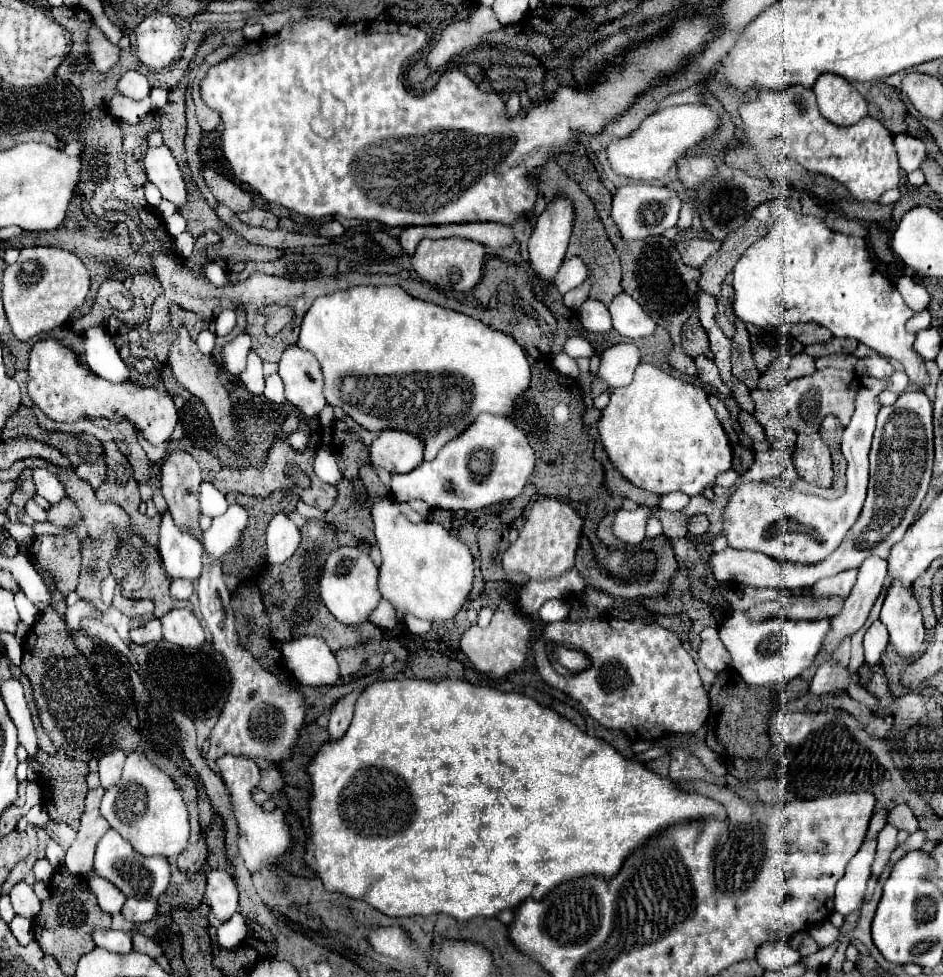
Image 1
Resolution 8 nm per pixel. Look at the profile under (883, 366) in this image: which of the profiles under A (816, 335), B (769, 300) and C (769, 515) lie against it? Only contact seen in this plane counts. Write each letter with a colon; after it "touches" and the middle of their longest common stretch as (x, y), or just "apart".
A: apart
B: touches (883, 356)
C: touches (882, 379)

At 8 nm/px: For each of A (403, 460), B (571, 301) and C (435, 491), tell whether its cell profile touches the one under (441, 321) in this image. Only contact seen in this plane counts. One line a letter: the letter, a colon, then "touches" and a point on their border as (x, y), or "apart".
A: touches (410, 435)
B: apart
C: touches (469, 427)

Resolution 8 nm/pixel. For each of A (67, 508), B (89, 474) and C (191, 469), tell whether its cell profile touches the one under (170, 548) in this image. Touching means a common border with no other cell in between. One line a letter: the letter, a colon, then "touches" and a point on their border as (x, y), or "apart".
A: apart
B: apart
C: touches (183, 527)

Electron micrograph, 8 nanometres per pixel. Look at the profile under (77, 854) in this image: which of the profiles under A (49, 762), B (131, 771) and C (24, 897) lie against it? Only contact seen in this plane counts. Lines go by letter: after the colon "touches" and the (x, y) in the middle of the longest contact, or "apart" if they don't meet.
A: touches (83, 811)
B: touches (101, 813)
C: apart

